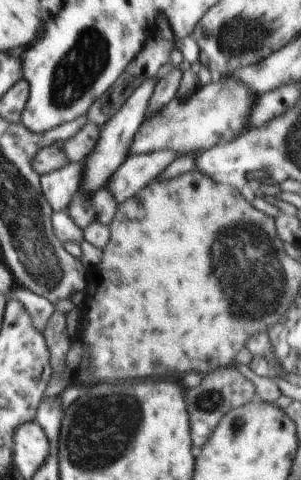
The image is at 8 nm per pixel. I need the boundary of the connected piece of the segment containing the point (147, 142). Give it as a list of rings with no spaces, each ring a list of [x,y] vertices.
[[[227,76],[214,77],[211,83],[201,86],[189,98],[175,97],[151,118],[146,116],[143,124],[139,126],[139,132],[135,134],[129,155],[147,154],[163,149],[181,154],[201,153],[211,147],[227,144],[245,130],[249,114],[253,112],[253,100],[257,100],[257,94],[239,84],[239,80]]]

